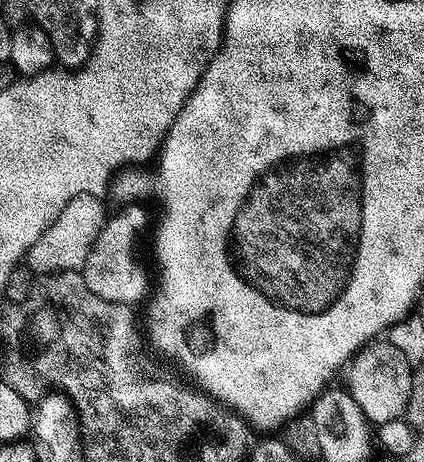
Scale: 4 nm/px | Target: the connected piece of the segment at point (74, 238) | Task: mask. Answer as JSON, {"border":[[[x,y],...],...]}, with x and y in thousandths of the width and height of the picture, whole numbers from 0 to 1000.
{"border":[[[182,420],[149,450],[139,472],[92,511],[92,522],[73,532],[59,561],[61,578],[92,597],[125,589],[193,587],[210,541],[252,474],[243,439],[236,426],[219,420]]]}

